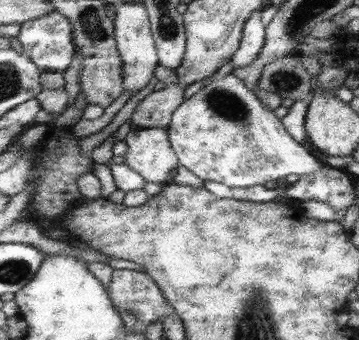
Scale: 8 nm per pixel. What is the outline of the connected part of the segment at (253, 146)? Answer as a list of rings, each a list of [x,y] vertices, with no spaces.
[[[231,71],[221,79],[205,80],[203,87],[187,98],[174,112],[168,127],[169,139],[181,164],[204,182],[222,182],[232,188],[248,188],[298,174],[301,178],[316,174],[325,167],[320,160],[286,130],[274,110],[262,104],[255,90],[247,87]]]

